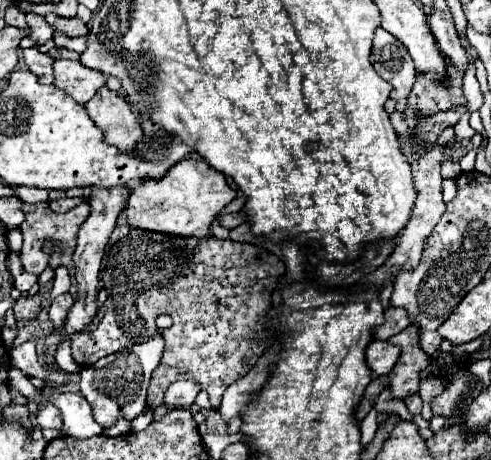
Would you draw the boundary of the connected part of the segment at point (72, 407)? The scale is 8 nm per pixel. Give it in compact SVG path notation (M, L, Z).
M27 376L27 378L31 380L31 384L35 388L45 390L51 396L51 402L61 410L61 416L63 416L61 432L65 436L73 436L73 438L83 440L97 436L97 434L103 434L103 428L93 418L89 402L81 394L69 394L69 392L59 394L55 388L49 388L49 384L45 380L31 378L31 376Z

